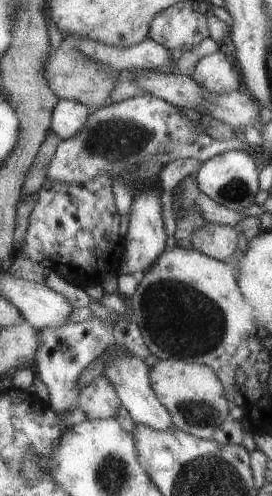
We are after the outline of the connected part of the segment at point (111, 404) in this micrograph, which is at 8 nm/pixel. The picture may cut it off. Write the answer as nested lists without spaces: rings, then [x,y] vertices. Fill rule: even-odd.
[[[102,375],[82,390],[78,406],[89,419],[111,419],[119,416],[124,403],[115,384]]]

